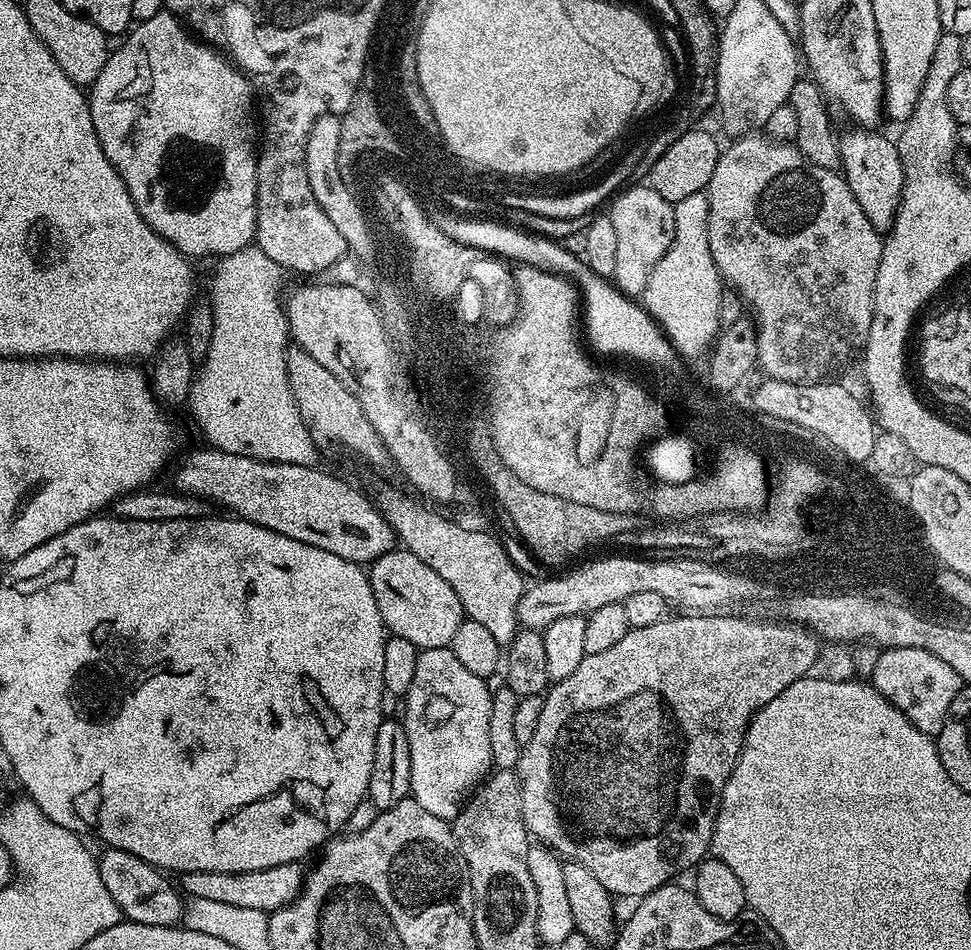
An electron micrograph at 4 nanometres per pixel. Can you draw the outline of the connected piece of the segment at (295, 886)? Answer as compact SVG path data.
M286 862L282 866L270 866L266 870L246 870L245 872L215 872L214 870L194 870L179 877L178 884L191 898L206 898L229 906L243 906L250 910L273 913L300 894L306 875L305 869L297 862Z

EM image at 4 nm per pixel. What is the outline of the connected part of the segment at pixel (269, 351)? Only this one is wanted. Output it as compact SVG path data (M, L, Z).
M255 246L243 248L229 256L219 257L217 264L220 265L217 266L216 273L212 276L212 298L210 298L213 314L213 336L210 338L205 360L203 364L199 365L198 371L195 373L192 381L192 391L189 392L186 401L186 408L192 411L192 420L196 423L197 430L208 439L205 441L211 447L230 454L253 456L256 460L262 460L269 464L293 464L294 466L306 466L307 468L313 467L317 463L318 449L298 414L298 406L294 402L294 394L290 394L290 384L286 378L286 358L284 354L290 342L290 333L287 327L282 326L282 292L280 296L282 269L278 266L278 262L273 262L266 254L262 254L260 248Z

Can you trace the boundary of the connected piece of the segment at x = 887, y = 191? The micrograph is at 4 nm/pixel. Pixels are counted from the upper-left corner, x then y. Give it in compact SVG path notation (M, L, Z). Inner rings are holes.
M854 130L849 136L840 136L840 163L842 175L850 186L850 194L858 200L862 214L870 218L870 226L884 234L892 227L900 209L904 193L904 163L895 139L887 140L880 130Z

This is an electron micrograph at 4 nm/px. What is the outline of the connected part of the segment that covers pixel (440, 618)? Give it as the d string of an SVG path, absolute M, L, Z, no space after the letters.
M393 550L382 554L370 565L370 579L374 590L374 602L378 602L378 610L384 619L385 629L398 638L406 638L406 642L414 642L418 649L449 647L458 631L458 626L466 619L462 610L462 602L458 602L458 594L450 590L450 582L442 578L426 562L414 558L407 550Z

